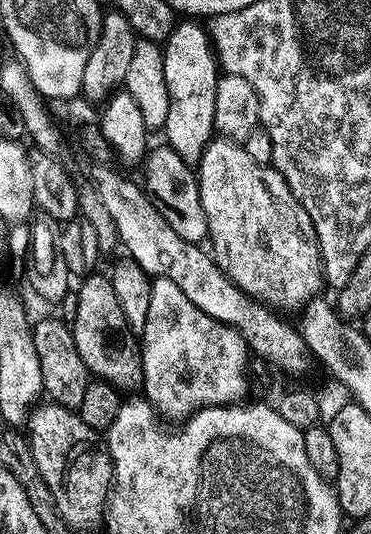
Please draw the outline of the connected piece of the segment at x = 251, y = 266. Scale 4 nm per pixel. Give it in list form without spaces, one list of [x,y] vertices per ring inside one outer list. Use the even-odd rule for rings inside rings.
[[[214,137],[205,147],[196,173],[203,213],[207,213],[207,243],[213,260],[240,291],[244,291],[250,299],[275,309],[283,307],[287,311],[302,308],[322,294],[321,251],[317,248],[313,216],[293,196],[285,176],[278,173],[276,167],[255,165],[242,144],[234,143],[232,139]]]

